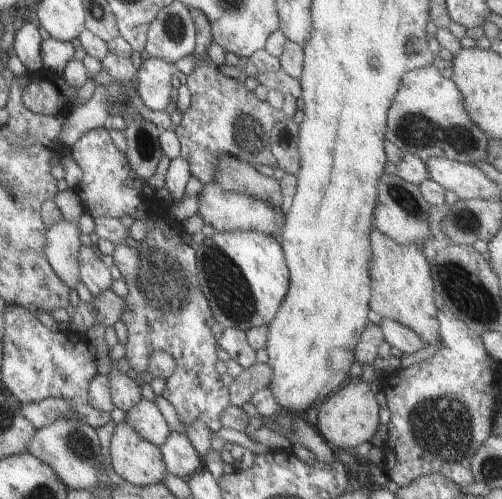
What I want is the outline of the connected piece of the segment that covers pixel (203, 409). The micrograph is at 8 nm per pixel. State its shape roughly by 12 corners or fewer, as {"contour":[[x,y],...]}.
{"contour":[[157,220],[114,245],[124,359],[175,361],[161,397],[214,433],[230,405],[195,250]]}

